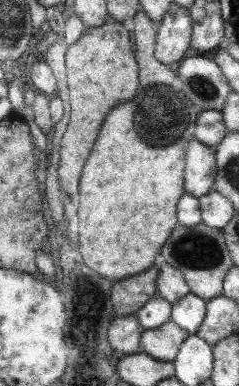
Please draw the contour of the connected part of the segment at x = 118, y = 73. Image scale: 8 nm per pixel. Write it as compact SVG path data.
M107 18L106 24L99 27L91 27L90 32L84 34L73 45L67 48L65 65L68 68L68 86L70 86L70 100L72 100L72 114L70 122L60 142L60 161L58 167L58 180L62 194L68 194L72 200L78 198L78 182L84 170L84 164L90 156L90 150L98 138L100 126L106 118L106 114L118 106L120 102L134 100L138 92L138 64L132 54L130 46L130 34L128 30L115 18Z

